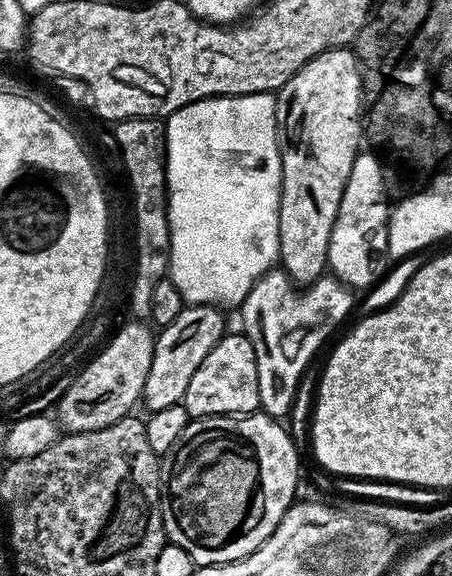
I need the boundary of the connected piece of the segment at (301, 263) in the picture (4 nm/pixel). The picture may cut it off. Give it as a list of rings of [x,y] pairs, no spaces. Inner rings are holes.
[[[351,49],[327,50],[302,69],[294,72],[290,80],[275,95],[276,129],[280,139],[280,211],[278,212],[279,265],[288,279],[303,288],[325,277],[328,270],[330,232],[334,228],[334,216],[338,216],[338,204],[342,204],[342,192],[346,180],[350,180],[350,168],[356,155],[361,153],[360,117],[365,117],[364,80],[360,59]]]

